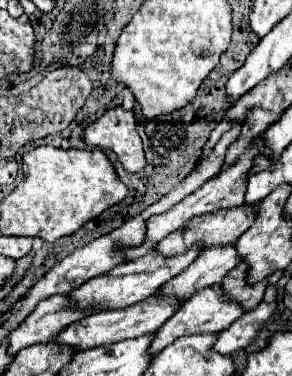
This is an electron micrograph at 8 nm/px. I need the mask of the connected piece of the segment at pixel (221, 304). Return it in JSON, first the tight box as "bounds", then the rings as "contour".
{"bounds":[149,284,245,354],"contour":[[[213,284],[207,286],[203,290],[199,290],[197,294],[193,294],[189,300],[185,300],[181,304],[181,308],[177,310],[177,314],[173,314],[157,332],[155,332],[155,340],[149,348],[151,354],[159,354],[163,348],[167,348],[169,344],[173,344],[177,338],[181,336],[191,336],[191,334],[209,334],[209,332],[223,332],[227,330],[235,320],[239,320],[245,314],[245,310],[239,306],[237,300],[233,300],[221,284]]]}

